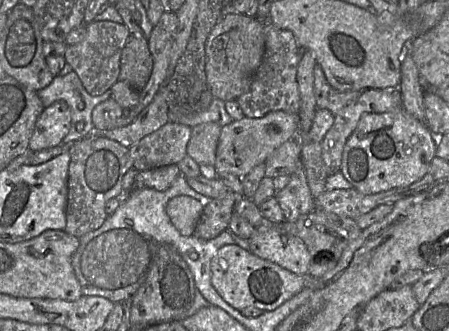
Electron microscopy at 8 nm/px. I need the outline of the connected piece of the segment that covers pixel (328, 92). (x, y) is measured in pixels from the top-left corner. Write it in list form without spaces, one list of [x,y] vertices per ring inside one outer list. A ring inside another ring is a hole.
[[[320,65],[314,69],[314,93],[318,109],[327,109],[337,115],[348,105],[354,103],[361,91],[339,91],[331,86]]]

